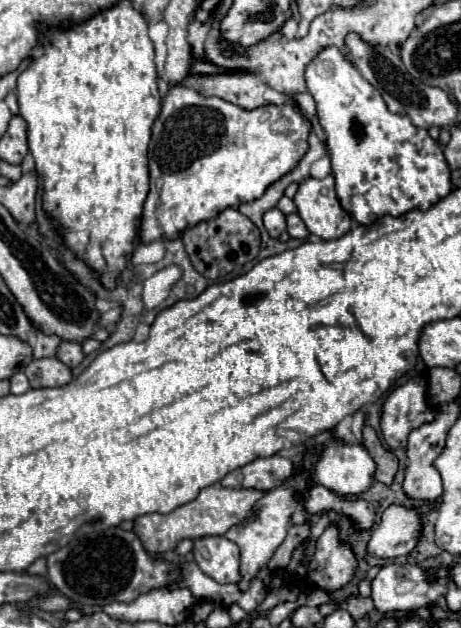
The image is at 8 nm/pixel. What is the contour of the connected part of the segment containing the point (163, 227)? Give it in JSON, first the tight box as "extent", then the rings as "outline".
{"extent":[140,85,308,243],"outline":[[[172,85],[164,97],[164,103],[162,103],[162,111],[158,115],[158,119],[154,121],[154,127],[152,127],[152,141],[148,145],[148,169],[150,169],[150,193],[146,197],[146,203],[144,203],[144,215],[142,215],[142,223],[140,223],[140,243],[152,243],[152,241],[158,241],[158,239],[164,239],[164,241],[170,241],[170,239],[176,239],[182,235],[184,229],[188,227],[194,227],[202,221],[208,221],[208,219],[214,219],[222,209],[228,209],[228,207],[238,207],[240,203],[248,203],[248,201],[254,201],[258,197],[262,197],[262,193],[266,191],[268,185],[272,185],[274,181],[278,181],[282,175],[286,175],[288,171],[292,171],[296,167],[296,163],[304,157],[304,153],[308,151],[308,123],[304,121],[304,117],[294,111],[292,105],[262,105],[258,109],[252,109],[252,111],[246,111],[238,105],[232,105],[224,99],[218,99],[218,97],[202,97],[200,93],[196,93],[194,89],[188,89],[188,87],[182,87],[182,85]]]}

